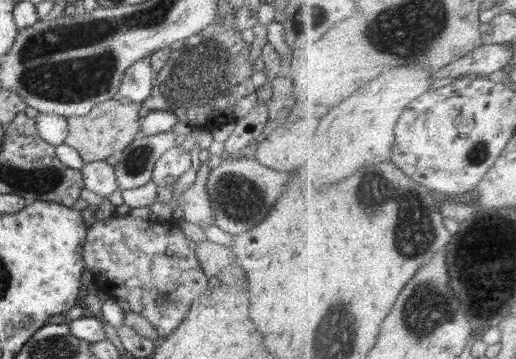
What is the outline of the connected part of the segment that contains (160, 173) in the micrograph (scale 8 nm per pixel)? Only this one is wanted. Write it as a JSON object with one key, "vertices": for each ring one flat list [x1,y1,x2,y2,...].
{"vertices":[[181,144,166,150,156,161,151,180,159,187,176,182,192,166,190,155]]}

